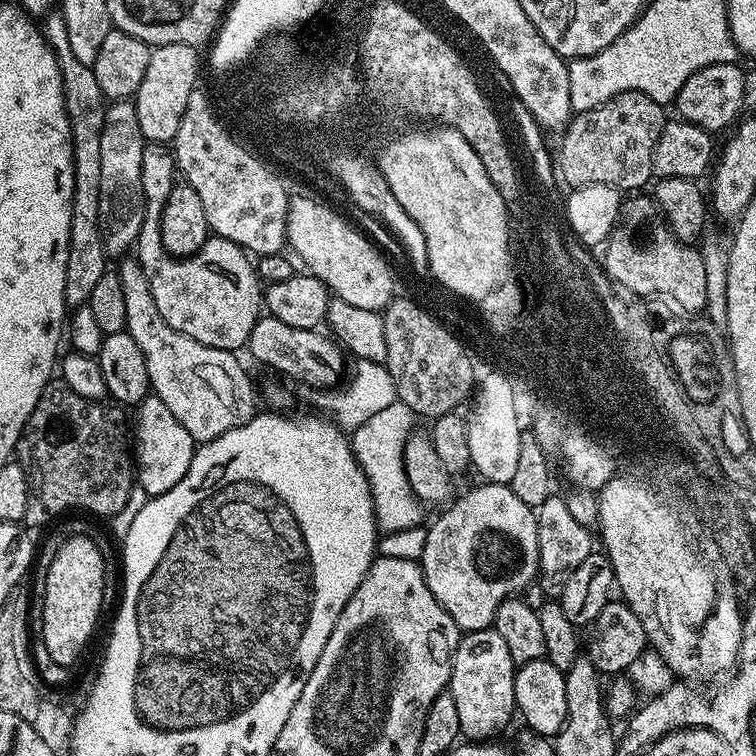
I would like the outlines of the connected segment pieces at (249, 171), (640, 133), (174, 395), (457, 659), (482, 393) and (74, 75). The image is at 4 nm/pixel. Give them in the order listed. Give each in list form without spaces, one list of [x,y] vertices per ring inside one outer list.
[[[197,86],[190,94],[190,102],[186,102],[186,110],[182,114],[182,122],[178,122],[178,134],[174,141],[174,159],[176,167],[185,175],[185,183],[198,194],[202,207],[206,210],[206,222],[213,233],[216,232],[224,240],[253,252],[253,257],[270,256],[275,252],[283,253],[288,238],[288,205],[290,192],[284,189],[284,184],[268,172],[268,168],[256,156],[251,156],[222,125],[216,121],[212,113],[212,104],[203,92],[203,87]]]
[[[620,92],[610,98],[602,106],[594,110],[586,110],[573,115],[568,127],[563,129],[564,141],[560,144],[560,160],[558,156],[558,172],[568,186],[581,188],[591,184],[605,184],[621,190],[640,190],[653,179],[652,159],[654,146],[658,146],[658,138],[666,123],[665,105],[659,104],[644,92]]]
[[[124,258],[119,264],[122,290],[126,294],[126,331],[134,342],[138,342],[138,350],[142,350],[142,358],[146,358],[151,391],[166,402],[166,410],[170,410],[170,414],[186,426],[196,442],[213,440],[226,434],[226,430],[234,430],[250,422],[258,412],[258,392],[252,389],[252,380],[236,357],[239,355],[214,346],[202,346],[202,342],[194,342],[194,338],[186,338],[186,334],[174,330],[166,318],[158,314],[150,282],[139,260]]]
[[[495,627],[483,628],[477,632],[464,632],[458,646],[454,650],[452,659],[452,673],[448,679],[447,691],[454,698],[454,707],[458,710],[460,734],[468,742],[488,742],[511,722],[512,716],[517,715],[516,699],[514,698],[514,678],[518,665],[510,658],[510,650],[506,646],[502,634],[498,634]]]
[[[489,371],[478,388],[480,409],[476,412],[476,428],[471,433],[470,458],[472,468],[480,471],[489,484],[509,485],[518,465],[519,442],[522,425],[516,413],[518,403],[509,377],[503,371]]]
[[[48,14],[43,17],[43,20],[44,38],[52,47],[52,53],[56,55],[56,60],[60,63],[64,105],[72,127],[74,198],[70,214],[70,242],[66,258],[64,302],[69,309],[75,310],[87,305],[90,294],[94,291],[94,285],[101,280],[102,274],[106,271],[106,264],[104,264],[106,253],[98,222],[98,196],[102,190],[102,130],[104,129],[106,101],[98,86],[98,78],[92,72],[91,67],[78,62],[78,58],[74,58],[74,50],[70,50],[70,38],[66,34],[66,22],[63,15]]]

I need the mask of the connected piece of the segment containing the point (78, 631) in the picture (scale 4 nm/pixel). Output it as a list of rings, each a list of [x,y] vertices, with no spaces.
[[[68,536],[56,548],[44,572],[44,601],[40,604],[40,636],[54,662],[74,665],[88,644],[104,604],[104,556],[88,536]]]

